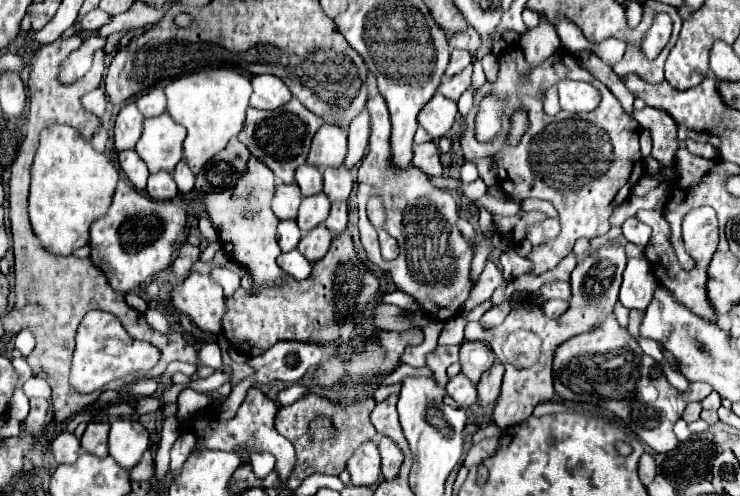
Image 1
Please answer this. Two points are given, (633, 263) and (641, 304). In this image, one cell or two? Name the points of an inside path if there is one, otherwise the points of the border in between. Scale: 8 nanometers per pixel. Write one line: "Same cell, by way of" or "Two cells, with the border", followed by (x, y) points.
Same cell, by way of (644, 284)

